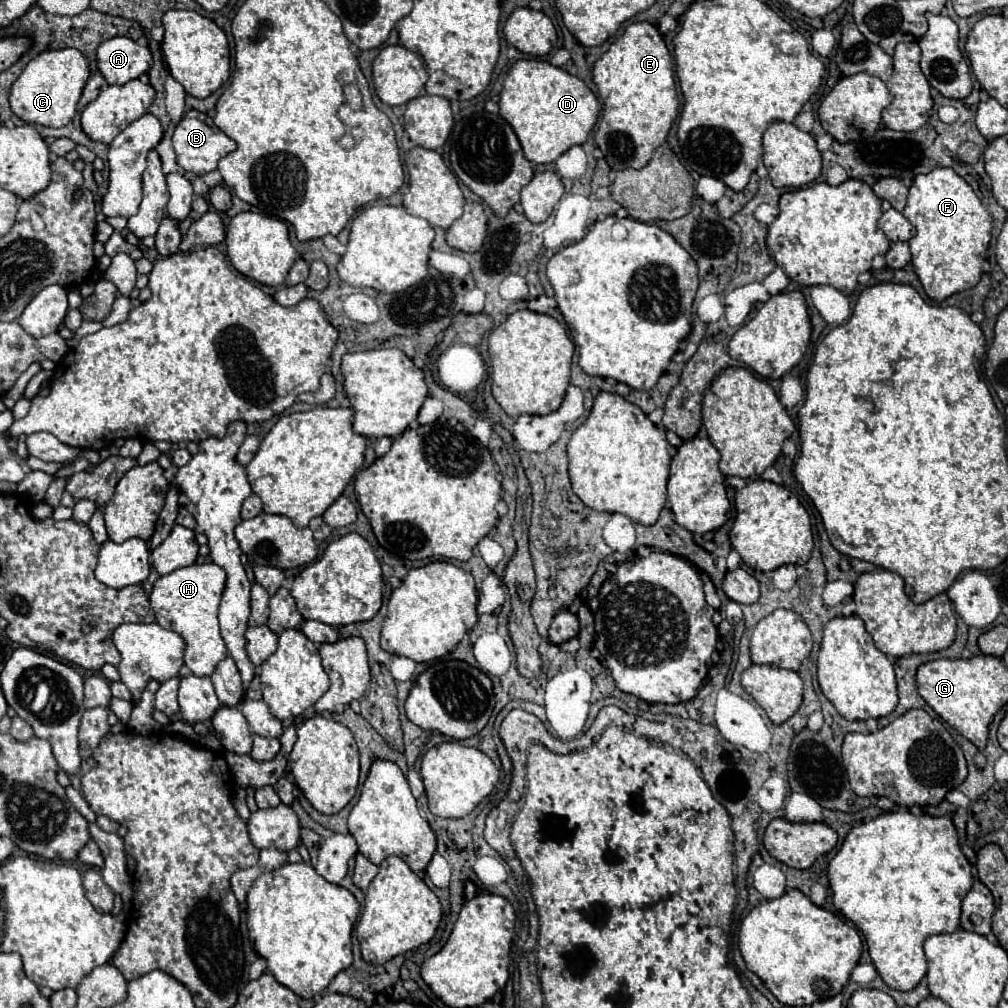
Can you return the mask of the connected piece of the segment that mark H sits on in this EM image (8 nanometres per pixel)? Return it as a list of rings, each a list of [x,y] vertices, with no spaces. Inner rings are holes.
[[[194,563],[160,577],[150,593],[150,605],[156,613],[156,621],[184,639],[184,663],[198,677],[210,677],[214,667],[228,655],[226,643],[218,629],[218,603],[224,583],[226,573],[222,567],[216,563]]]

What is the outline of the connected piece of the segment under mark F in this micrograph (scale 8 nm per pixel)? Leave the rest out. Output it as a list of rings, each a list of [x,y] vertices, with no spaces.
[[[936,167],[926,175],[918,175],[902,213],[916,227],[916,235],[910,239],[910,263],[932,301],[944,301],[954,293],[972,289],[980,281],[993,219],[960,175],[948,167]]]

